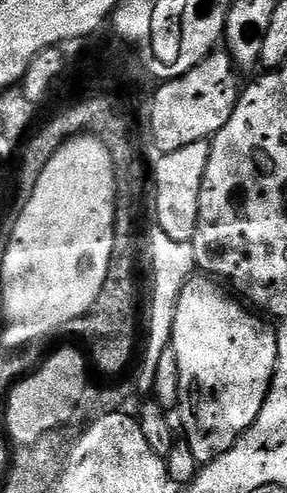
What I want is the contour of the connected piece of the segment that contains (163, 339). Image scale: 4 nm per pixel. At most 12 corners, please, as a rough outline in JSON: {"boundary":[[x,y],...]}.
{"boundary":[[148,235],[150,307],[139,389],[149,394],[171,346],[181,289],[197,270],[192,243]]}

